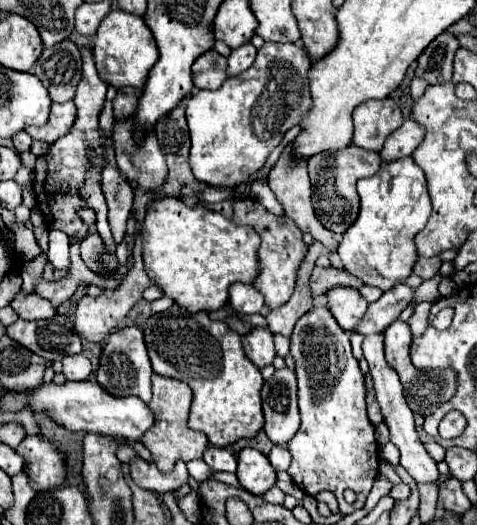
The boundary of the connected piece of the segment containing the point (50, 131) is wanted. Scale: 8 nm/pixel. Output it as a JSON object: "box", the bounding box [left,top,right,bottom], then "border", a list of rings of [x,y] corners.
{"box":[26,102,76,144],"border":[[[72,102],[52,104],[48,124],[40,126],[40,128],[36,128],[36,126],[26,128],[26,132],[34,140],[40,140],[40,142],[46,142],[46,144],[54,144],[58,138],[62,138],[62,136],[66,136],[66,132],[70,132],[74,120],[76,120],[76,108],[74,108]]]}

